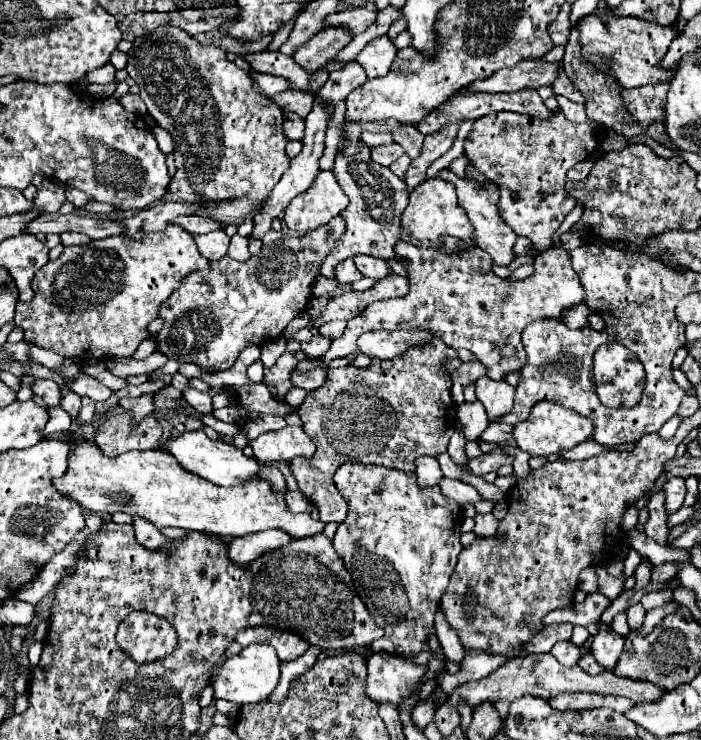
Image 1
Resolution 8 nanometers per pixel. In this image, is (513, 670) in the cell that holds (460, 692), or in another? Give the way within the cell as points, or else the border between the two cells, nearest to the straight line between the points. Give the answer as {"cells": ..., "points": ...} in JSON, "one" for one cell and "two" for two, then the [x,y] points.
{"cells":"one","points":[[489,690]]}

